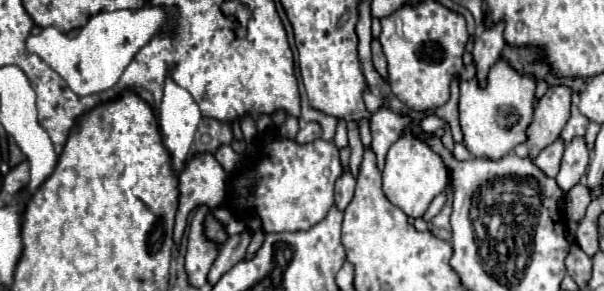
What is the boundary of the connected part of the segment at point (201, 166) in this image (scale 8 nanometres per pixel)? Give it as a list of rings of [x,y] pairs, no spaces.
[[[204,153],[196,155],[180,175],[180,207],[176,213],[174,225],[174,249],[180,247],[186,225],[188,213],[196,205],[216,205],[220,207],[228,197],[228,177],[214,155]]]

